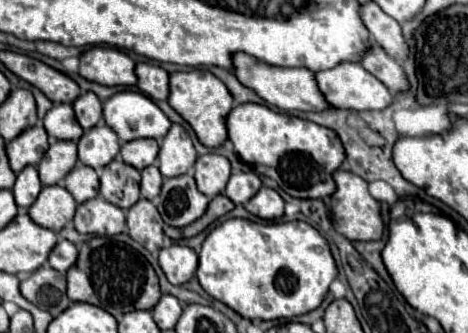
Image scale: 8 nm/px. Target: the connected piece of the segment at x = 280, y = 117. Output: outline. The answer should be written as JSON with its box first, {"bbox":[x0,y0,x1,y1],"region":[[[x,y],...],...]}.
{"bbox":[226,102,346,198],"region":[[[252,102],[234,106],[226,118],[226,126],[238,158],[258,174],[272,178],[286,194],[294,198],[326,198],[334,194],[332,172],[346,158],[334,130]]]}

